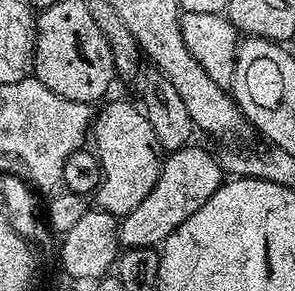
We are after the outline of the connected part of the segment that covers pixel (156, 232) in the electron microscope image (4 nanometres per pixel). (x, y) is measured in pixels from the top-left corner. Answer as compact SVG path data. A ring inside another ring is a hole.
M189 145L171 152L161 162L154 189L150 189L146 198L129 215L119 220L118 237L126 241L128 247L159 248L167 235L174 233L182 221L194 217L194 213L198 213L198 209L202 209L202 205L206 205L206 201L210 201L225 182L226 175L219 158L196 146Z

